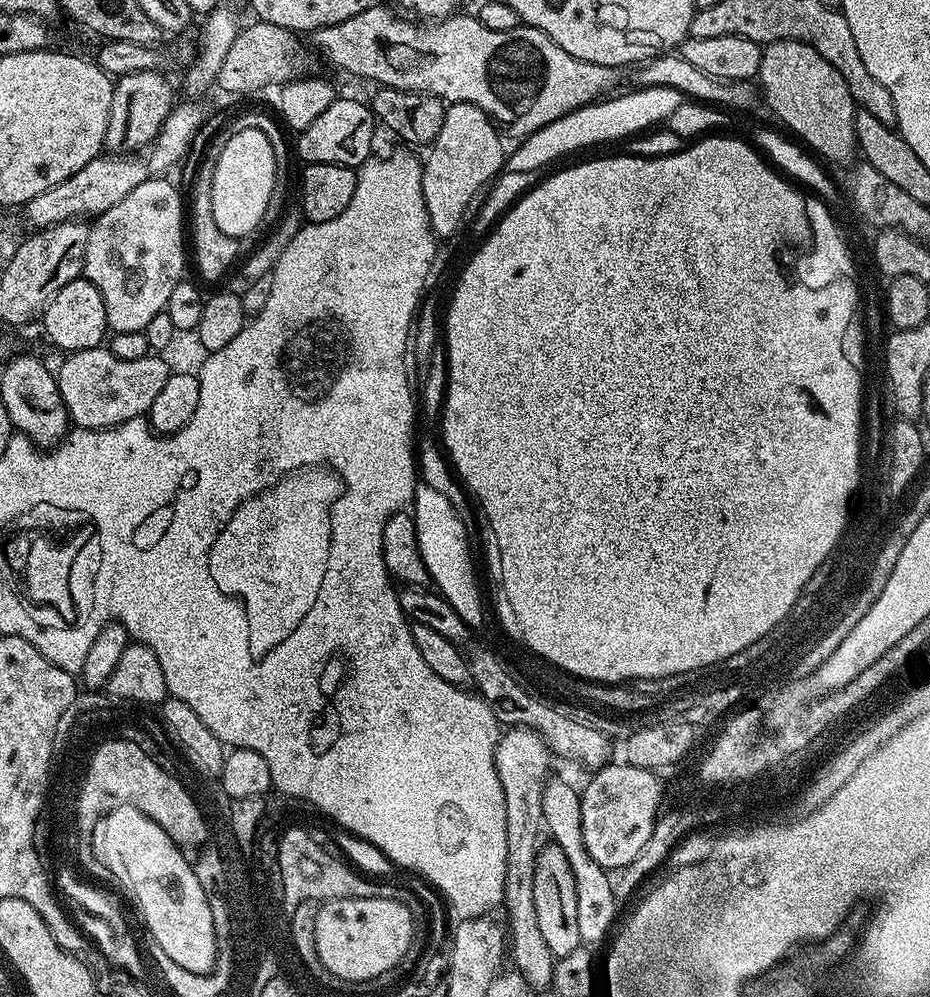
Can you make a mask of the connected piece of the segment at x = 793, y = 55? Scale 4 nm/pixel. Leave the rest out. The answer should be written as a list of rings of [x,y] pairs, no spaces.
[[[779,40],[763,45],[758,88],[769,110],[817,157],[825,156],[832,164],[844,164],[852,155],[857,155],[854,130],[858,111],[856,103],[852,101],[846,78],[842,78],[842,74],[838,74],[838,70],[834,70],[818,50],[814,50],[814,46],[797,40]]]

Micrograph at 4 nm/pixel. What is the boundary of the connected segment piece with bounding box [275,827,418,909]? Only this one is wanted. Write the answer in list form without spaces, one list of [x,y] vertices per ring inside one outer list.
[[[304,828],[283,829],[275,861],[280,863],[278,875],[288,884],[288,896],[322,896],[328,900],[346,898],[390,898],[415,909],[418,899],[408,886],[400,884],[379,884],[376,880],[367,880],[359,876],[348,864],[343,864],[336,856],[331,856]]]

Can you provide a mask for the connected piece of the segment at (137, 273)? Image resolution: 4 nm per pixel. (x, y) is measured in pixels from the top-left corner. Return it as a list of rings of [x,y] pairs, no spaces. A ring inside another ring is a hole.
[[[153,178],[134,186],[118,206],[110,206],[88,229],[83,279],[91,282],[106,302],[106,322],[112,332],[142,332],[154,314],[165,311],[170,293],[180,280],[185,279],[186,260],[186,204],[180,201],[180,192],[168,178]]]

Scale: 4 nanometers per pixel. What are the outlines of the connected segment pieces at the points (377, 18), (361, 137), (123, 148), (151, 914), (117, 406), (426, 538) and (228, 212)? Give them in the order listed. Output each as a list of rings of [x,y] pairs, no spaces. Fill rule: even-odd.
[[[373,6],[362,10],[362,14],[354,14],[354,18],[346,18],[346,22],[338,22],[334,26],[326,26],[320,28],[317,32],[311,33],[310,40],[316,43],[315,51],[325,56],[330,63],[336,68],[341,68],[344,72],[349,72],[352,76],[361,76],[364,80],[373,80],[373,85],[383,86],[385,88],[397,88],[403,92],[429,92],[432,96],[437,96],[440,100],[448,104],[457,104],[458,102],[470,102],[474,106],[481,108],[493,124],[501,133],[516,136],[515,138],[523,138],[534,134],[542,126],[546,126],[550,122],[554,122],[558,118],[562,118],[566,114],[570,114],[579,108],[585,108],[587,104],[591,104],[601,98],[607,97],[613,91],[612,87],[620,80],[622,75],[621,69],[611,68],[610,66],[598,66],[594,62],[582,62],[578,58],[574,58],[570,54],[566,54],[566,50],[562,50],[562,46],[558,46],[548,37],[546,33],[537,28],[521,26],[514,30],[489,30],[486,26],[482,26],[482,22],[475,16],[460,16],[461,14],[453,14],[439,22],[424,23],[413,22],[411,19],[405,18],[403,15],[395,16],[388,8],[379,8]]]
[[[337,98],[332,105],[319,116],[310,126],[299,129],[297,140],[294,140],[294,152],[301,156],[304,164],[337,164],[347,168],[359,169],[373,155],[372,139],[378,133],[378,121],[372,115],[371,107],[360,100],[344,100]]]
[[[135,72],[119,77],[112,86],[110,126],[106,128],[105,149],[112,154],[136,154],[147,149],[172,112],[172,88],[163,72]]]
[[[114,810],[112,820],[108,820],[108,840],[112,840],[112,848],[120,848],[120,856],[124,856],[124,864],[128,864],[132,896],[135,905],[140,906],[140,916],[148,927],[147,935],[156,940],[166,950],[167,957],[179,966],[193,968],[200,975],[210,973],[213,968],[210,951],[216,945],[214,918],[211,917],[207,896],[190,863],[186,862],[184,852],[172,841],[170,834],[162,830],[162,826],[138,810]]]
[[[107,346],[70,352],[55,369],[56,385],[68,411],[69,421],[77,428],[113,428],[122,422],[139,420],[154,406],[154,398],[166,386],[169,370],[158,354],[125,362],[114,358]]]
[[[423,482],[416,485],[412,513],[415,529],[418,530],[419,553],[422,554],[431,583],[434,582],[433,587],[454,607],[470,630],[482,627],[482,594],[463,515],[448,498]]]
[[[247,128],[228,139],[222,155],[216,159],[212,187],[214,222],[218,222],[222,234],[245,238],[263,222],[276,192],[276,175],[274,146],[270,146],[264,129]]]

